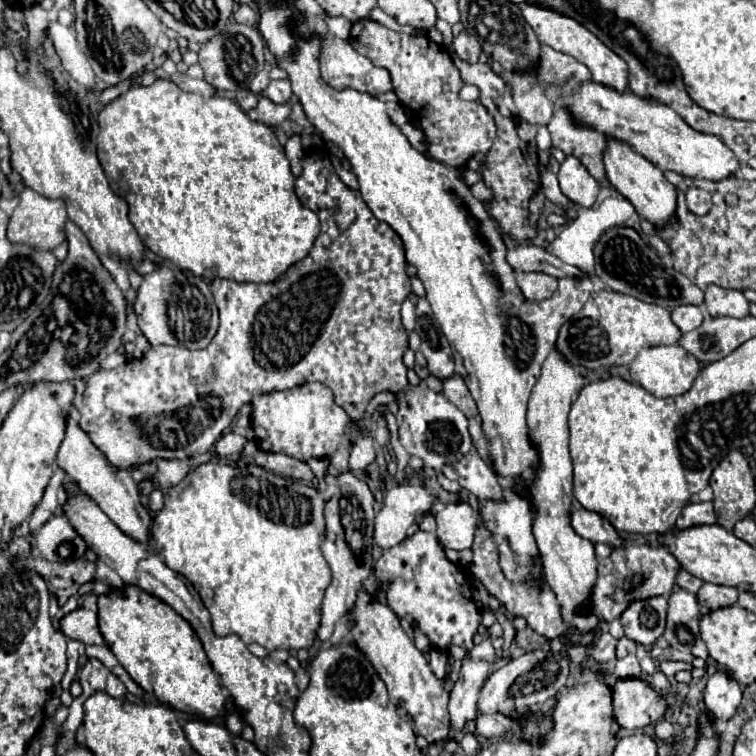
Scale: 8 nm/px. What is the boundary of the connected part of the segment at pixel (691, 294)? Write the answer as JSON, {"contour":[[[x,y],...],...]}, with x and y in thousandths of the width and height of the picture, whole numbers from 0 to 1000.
{"contour":[[[828,299],[807,302],[804,310],[799,310],[799,315],[791,317],[786,339],[788,339],[788,365],[794,365],[802,381],[810,386],[825,386],[841,392],[844,397],[873,402],[873,407],[884,410],[899,402],[926,405],[931,399],[931,386],[923,378],[913,376],[913,370],[899,360],[884,354],[876,347],[876,341],[870,341],[865,328],[836,302]]]}

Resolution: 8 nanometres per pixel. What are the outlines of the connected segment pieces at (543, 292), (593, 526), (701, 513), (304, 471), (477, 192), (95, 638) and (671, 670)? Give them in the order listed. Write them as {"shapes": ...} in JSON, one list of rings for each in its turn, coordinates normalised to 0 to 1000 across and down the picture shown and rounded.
{"shapes":[[[[685,360],[683,376],[685,376],[685,384],[693,389],[693,394],[701,399],[714,399],[720,394],[728,394],[735,386],[735,370],[722,362]]],[[[759,675],[754,680],[754,696],[759,698],[759,704],[770,712],[775,712],[783,720],[802,720],[807,725],[820,722],[820,712],[817,704],[807,696],[807,690],[788,680],[788,677],[778,677],[778,675]]],[[[913,664],[902,672],[902,680],[894,688],[894,698],[913,698],[923,693],[944,693],[947,675],[944,664]]],[[[339,595],[336,601],[336,611],[357,624],[365,624],[370,630],[381,630],[381,632],[389,632],[389,635],[413,635],[413,624],[407,622],[405,611],[397,611],[381,601],[373,601],[373,598],[347,598],[347,595]]],[[[632,238],[627,246],[624,246],[624,254],[627,259],[635,265],[635,267],[646,267],[651,262],[651,251],[646,249],[646,243],[640,238]]],[[[108,802],[82,817],[79,833],[87,844],[103,847],[108,852],[135,852],[135,839],[127,825],[127,810],[111,807]]],[[[881,873],[881,876],[873,876],[873,881],[870,881],[884,897],[889,897],[897,886],[913,886],[913,878],[910,876],[886,876],[886,873]]]]}

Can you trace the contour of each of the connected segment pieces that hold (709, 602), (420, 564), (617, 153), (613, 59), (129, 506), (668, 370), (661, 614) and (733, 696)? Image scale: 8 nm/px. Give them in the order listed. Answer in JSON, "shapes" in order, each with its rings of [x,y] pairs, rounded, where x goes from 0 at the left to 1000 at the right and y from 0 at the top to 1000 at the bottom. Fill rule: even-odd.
{"shapes":[[[[931,772],[923,783],[923,794],[931,796],[939,807],[950,807],[950,804],[974,799],[976,783],[974,783],[974,778],[955,775],[955,772]]],[[[526,720],[511,730],[511,759],[516,759],[513,772],[513,794],[529,794],[534,810],[545,817],[545,823],[556,831],[558,839],[566,841],[566,847],[574,854],[590,857],[590,854],[614,854],[622,860],[627,854],[627,839],[632,833],[632,804],[624,796],[623,774],[618,766],[610,771],[606,769],[606,754],[601,746],[595,746],[587,735],[587,728],[579,720]]],[[[804,185],[802,198],[799,198],[799,220],[802,220],[802,233],[807,243],[825,262],[836,267],[847,288],[857,291],[865,299],[881,299],[884,294],[892,291],[894,254],[892,254],[892,246],[884,238],[878,238],[878,228],[870,220],[865,220],[860,212],[841,204],[831,190],[817,188],[817,185]]],[[[696,5],[690,8],[690,21],[693,26],[698,29],[698,34],[709,42],[712,53],[720,58],[720,61],[728,61],[730,66],[735,69],[743,69],[743,71],[751,71],[757,74],[762,82],[772,85],[780,98],[783,98],[783,106],[791,108],[791,111],[799,111],[804,116],[812,116],[817,122],[828,122],[831,116],[831,85],[815,74],[810,66],[804,66],[788,48],[783,48],[778,40],[772,40],[770,34],[765,34],[757,24],[746,24],[725,11],[714,11],[714,8],[704,8],[704,5]]],[[[90,550],[90,569],[87,577],[79,587],[74,614],[87,624],[93,638],[101,638],[108,643],[108,648],[116,653],[119,661],[124,661],[135,677],[169,709],[183,714],[185,720],[196,720],[198,712],[198,675],[188,669],[185,653],[183,653],[183,640],[175,635],[172,622],[153,622],[143,614],[138,601],[116,582],[116,577],[103,566],[103,561]]],[[[862,458],[862,460],[849,460],[839,479],[833,481],[833,497],[841,511],[849,511],[868,526],[892,526],[913,516],[918,500],[923,497],[926,481],[902,460],[902,458]]],[[[865,788],[857,794],[839,796],[820,817],[825,828],[825,841],[841,852],[862,854],[878,836],[881,812],[881,788]]],[[[947,889],[937,897],[929,929],[934,942],[947,952],[963,952],[981,934],[984,913],[981,907],[958,889]]]]}

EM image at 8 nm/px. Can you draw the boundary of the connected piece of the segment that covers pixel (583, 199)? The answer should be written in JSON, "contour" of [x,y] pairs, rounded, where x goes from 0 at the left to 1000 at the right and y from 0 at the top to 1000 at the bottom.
{"contour":[[[751,206],[738,225],[738,241],[743,249],[743,257],[765,270],[765,272],[783,272],[794,257],[791,241],[775,228],[775,222],[767,217],[765,209]]]}

